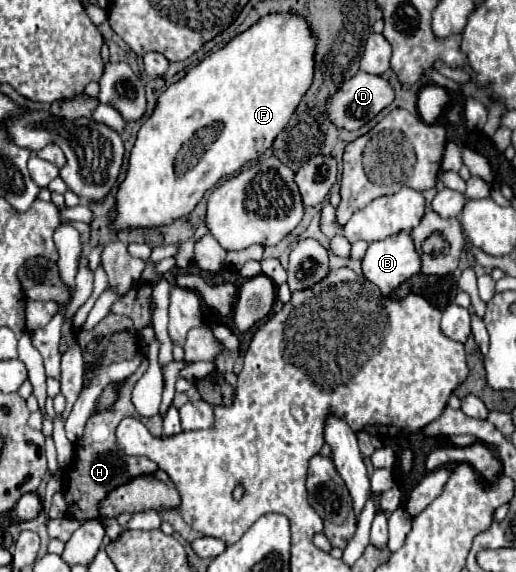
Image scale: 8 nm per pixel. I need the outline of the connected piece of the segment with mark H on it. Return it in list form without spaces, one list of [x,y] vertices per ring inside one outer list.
[[[143,361],[141,367],[125,379],[123,387],[119,389],[119,397],[117,401],[113,403],[111,409],[103,411],[103,413],[97,413],[93,417],[89,417],[87,425],[85,425],[85,435],[75,443],[75,453],[77,453],[77,461],[71,463],[71,467],[67,467],[63,471],[63,495],[65,495],[65,501],[69,505],[69,515],[73,519],[93,519],[99,515],[99,503],[113,491],[117,489],[119,485],[123,483],[129,483],[141,475],[151,475],[157,471],[157,465],[145,457],[129,457],[129,455],[121,455],[121,451],[113,451],[117,449],[117,443],[115,443],[115,429],[117,429],[117,423],[123,419],[123,417],[137,417],[155,437],[161,435],[161,425],[163,425],[163,415],[155,415],[155,417],[141,417],[133,403],[131,403],[131,391],[137,383],[137,379],[147,371],[149,363]]]

